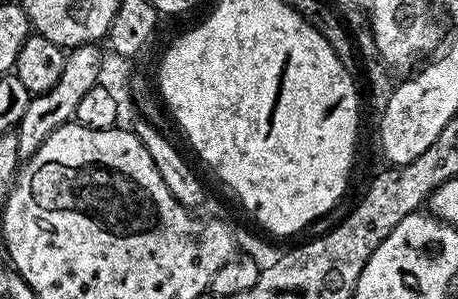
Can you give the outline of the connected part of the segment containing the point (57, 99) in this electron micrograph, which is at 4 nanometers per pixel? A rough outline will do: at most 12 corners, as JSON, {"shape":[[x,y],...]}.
{"shape":[[72,47],[59,81],[34,95],[17,123],[29,159],[98,85],[102,51]]}

